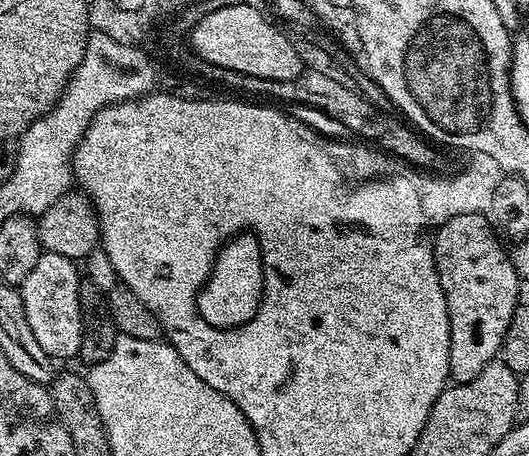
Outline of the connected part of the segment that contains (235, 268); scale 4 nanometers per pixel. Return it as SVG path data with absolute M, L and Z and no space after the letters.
M243 232L231 238L218 250L212 272L197 294L197 311L207 324L220 330L242 326L258 310L264 287L265 270L262 268L260 242L252 233Z

